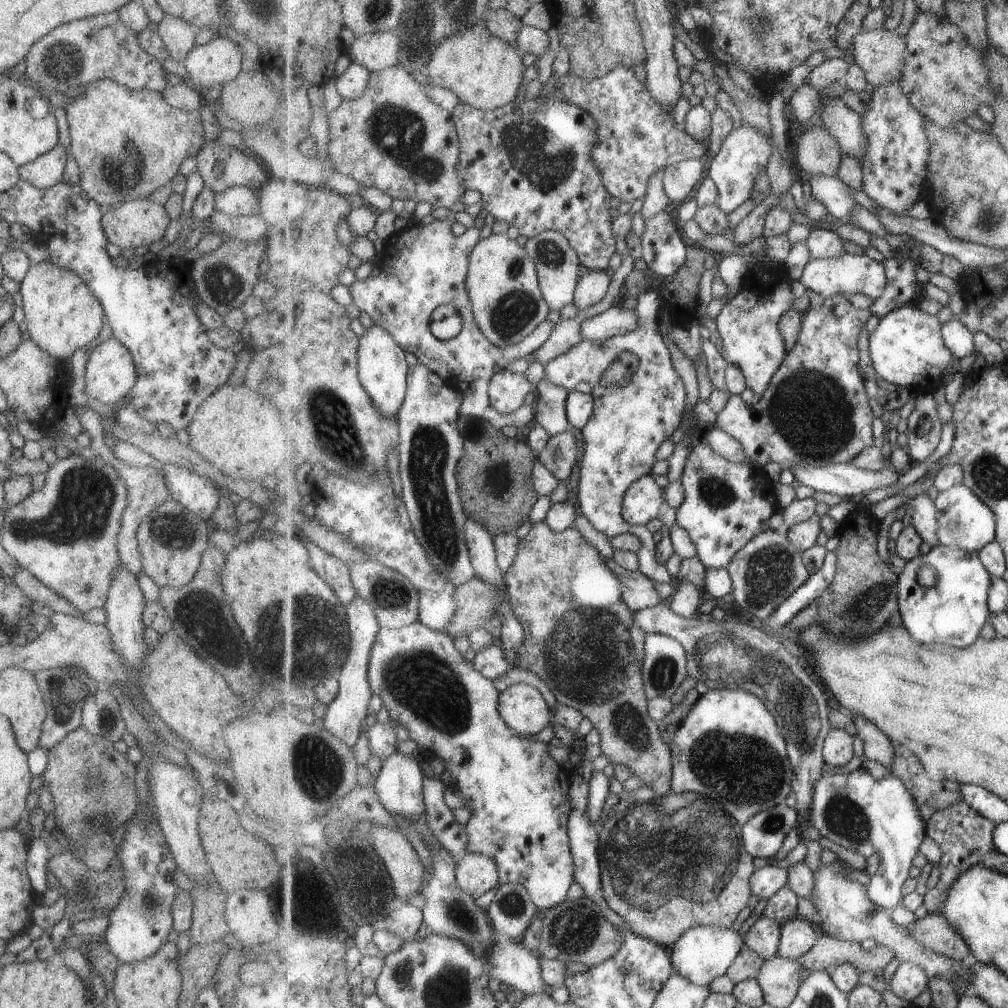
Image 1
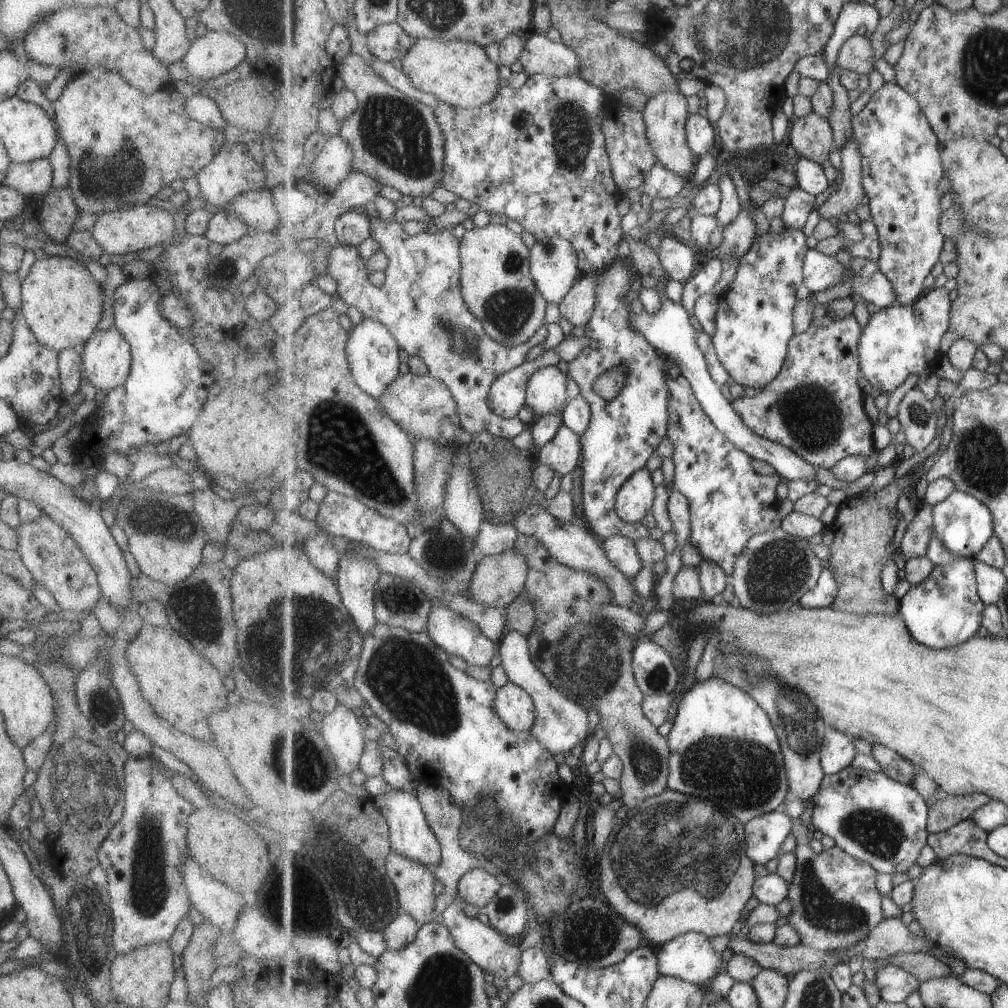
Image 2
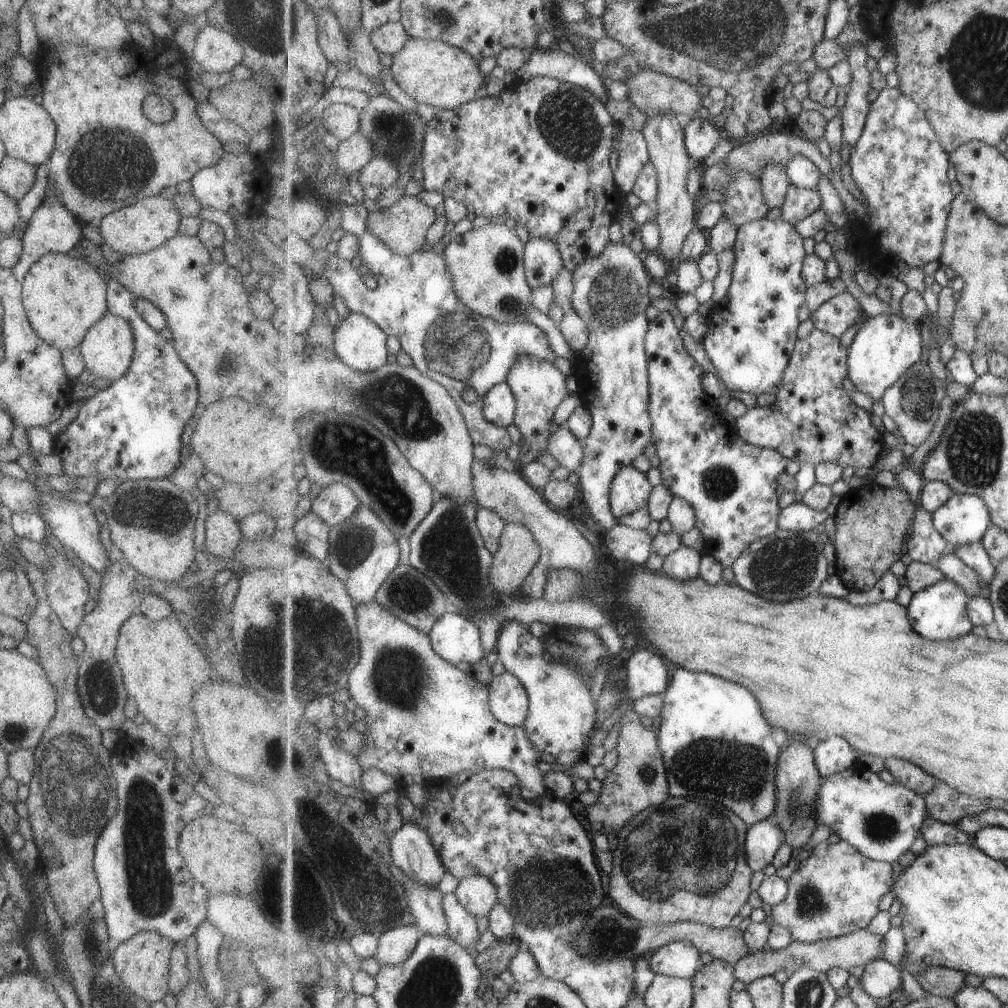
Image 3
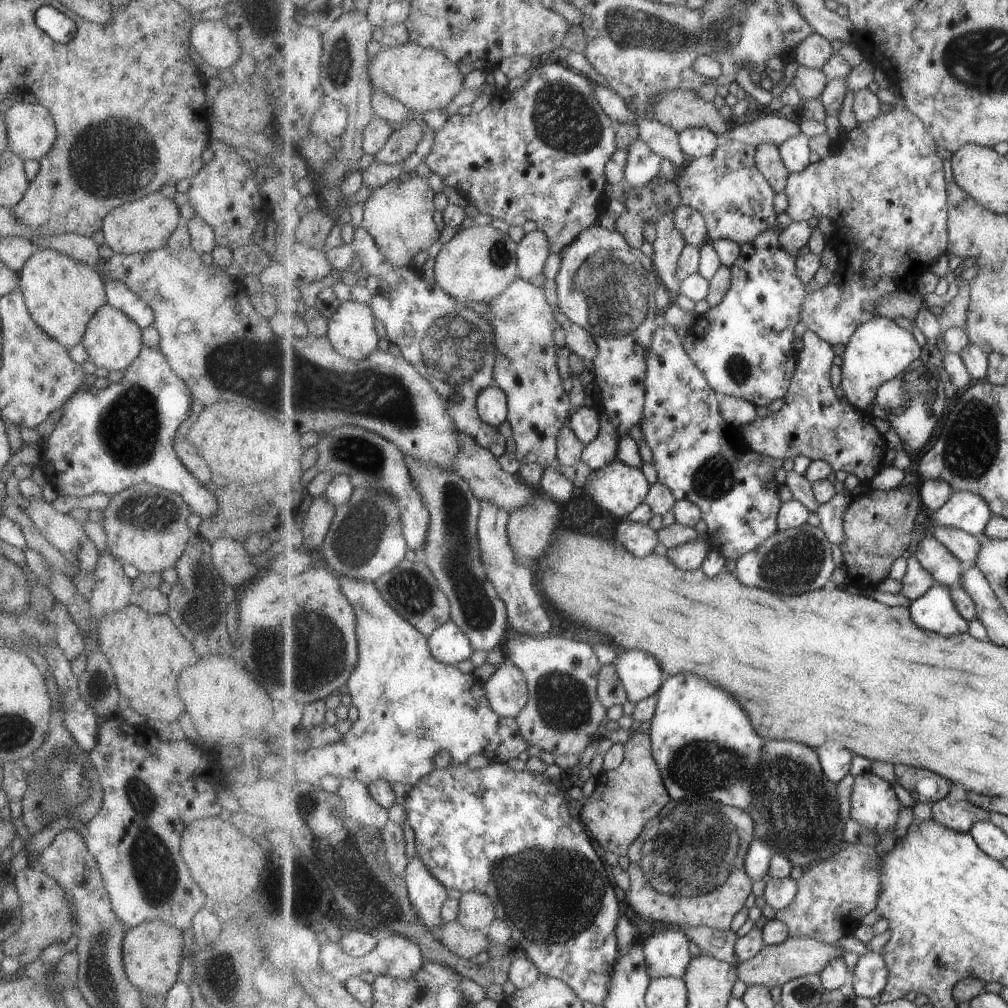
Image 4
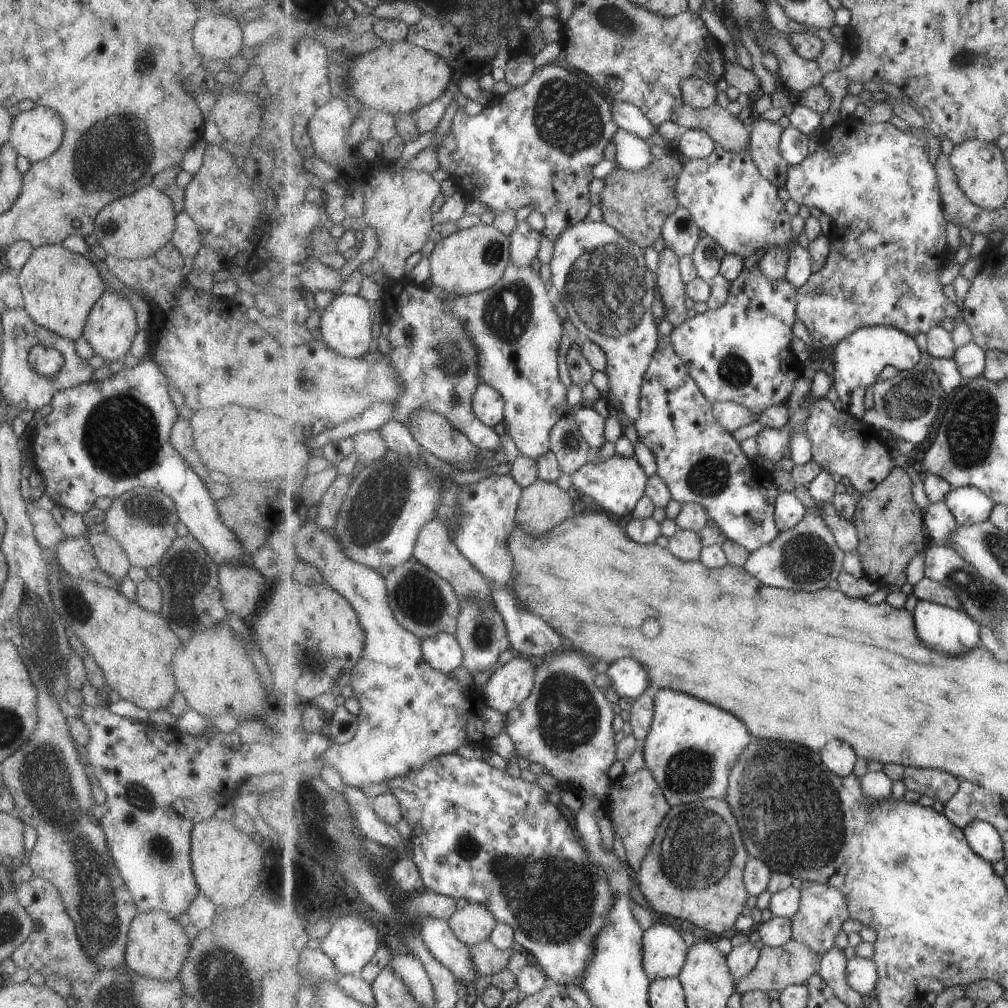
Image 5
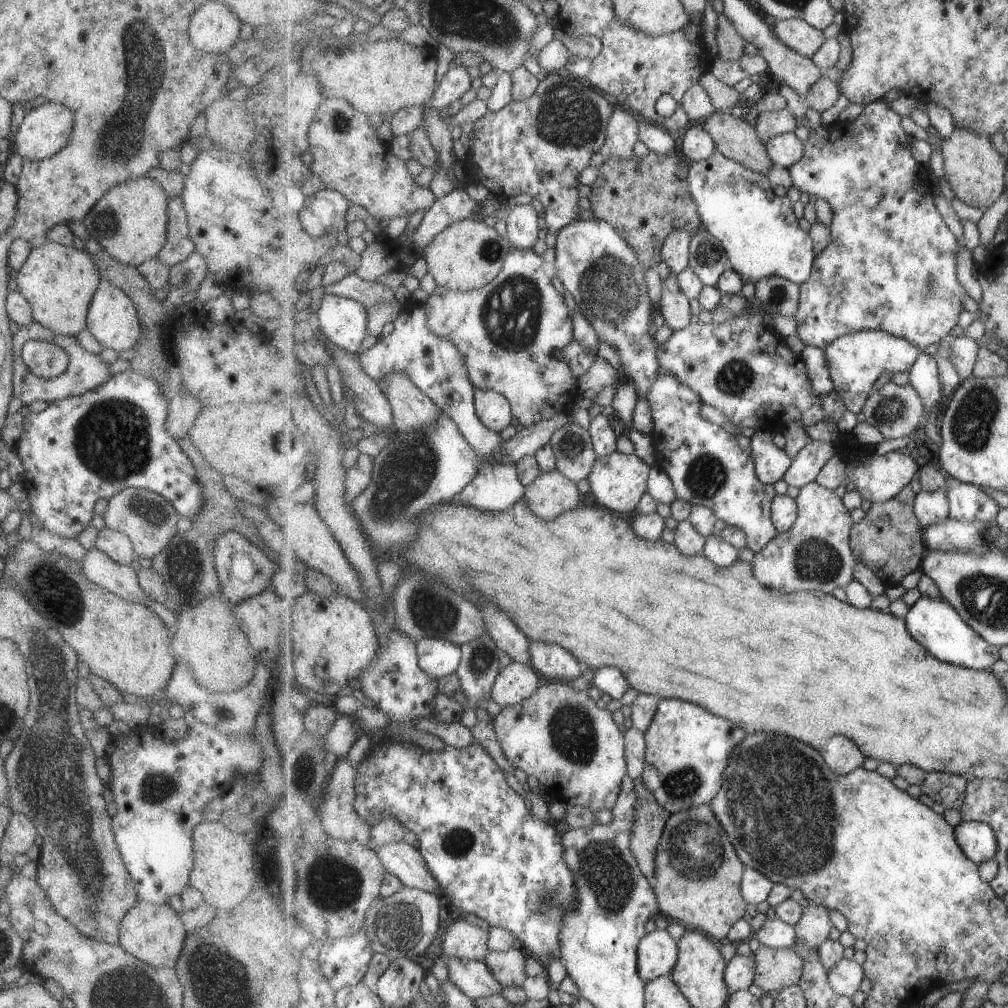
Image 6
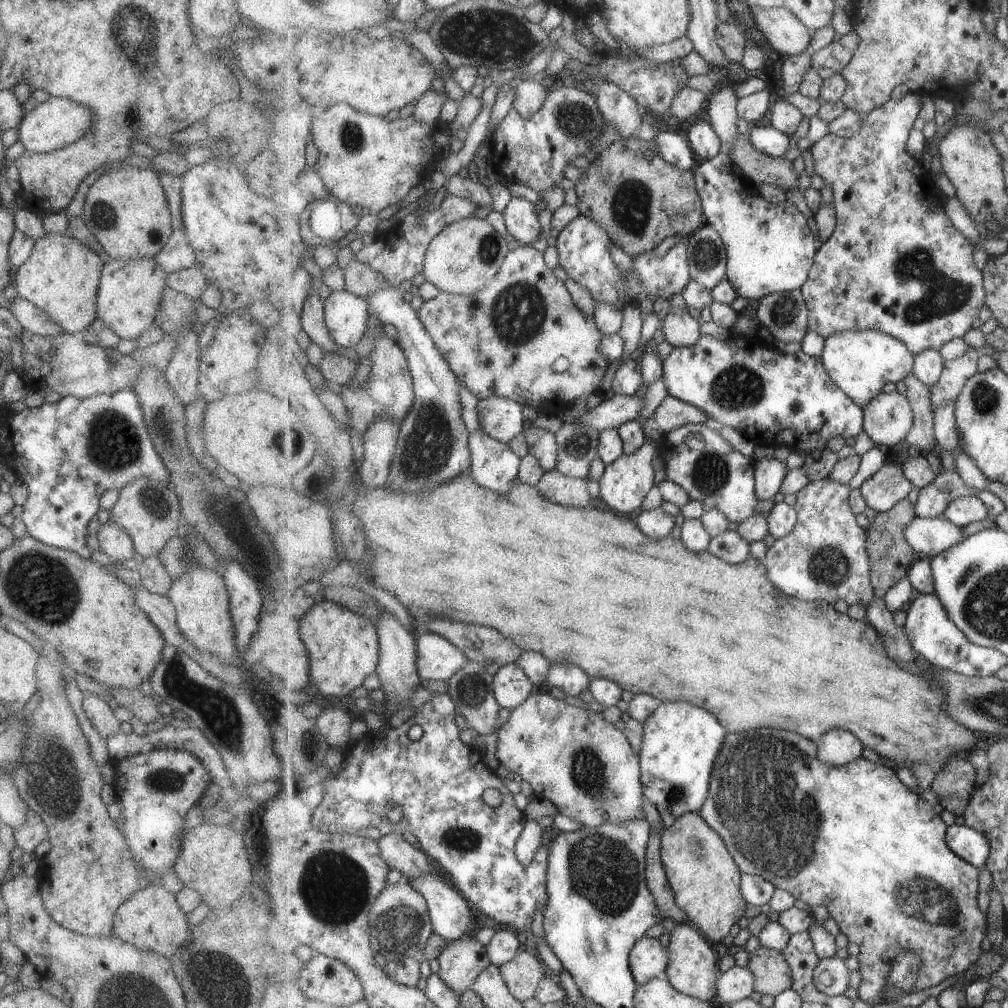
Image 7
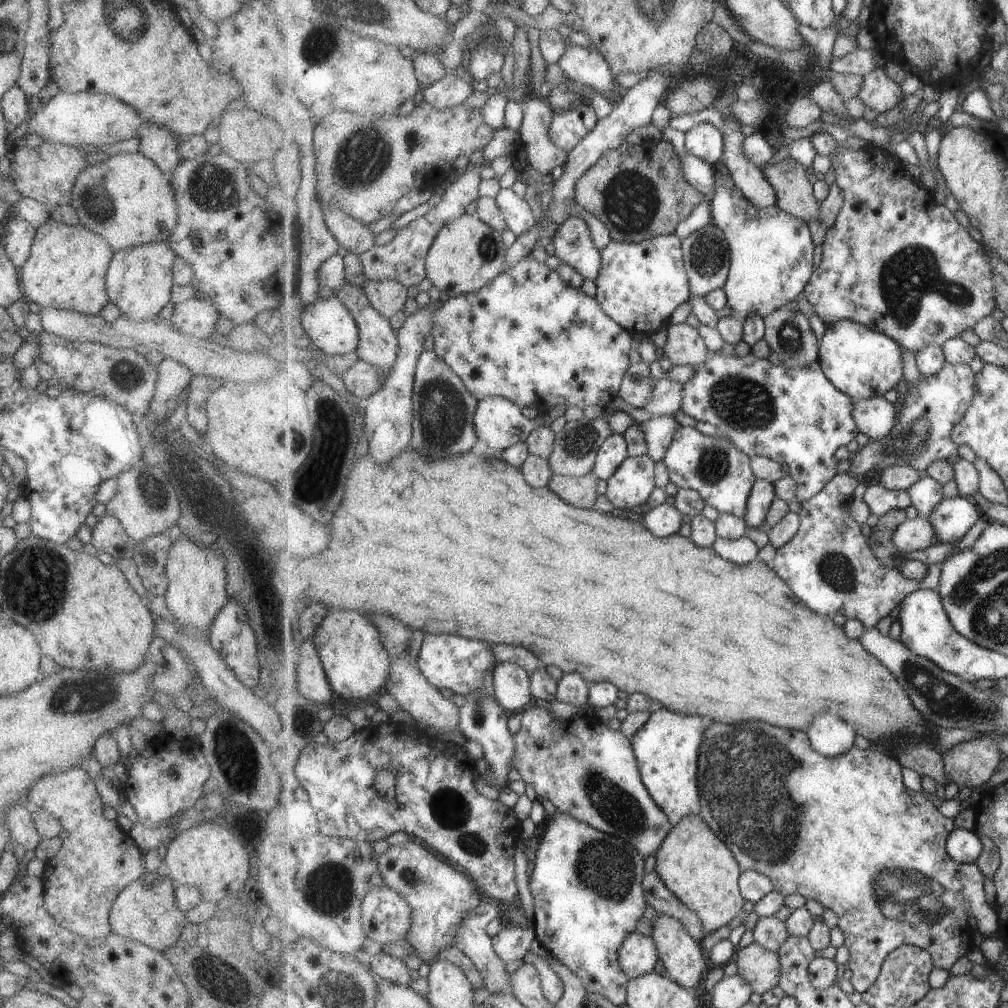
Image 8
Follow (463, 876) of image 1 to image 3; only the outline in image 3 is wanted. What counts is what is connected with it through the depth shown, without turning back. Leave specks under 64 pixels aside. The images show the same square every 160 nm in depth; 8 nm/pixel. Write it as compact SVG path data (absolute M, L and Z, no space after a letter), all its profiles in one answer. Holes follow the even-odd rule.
M487 876L463 878L454 893L458 902L476 918L488 916L499 900L497 886Z

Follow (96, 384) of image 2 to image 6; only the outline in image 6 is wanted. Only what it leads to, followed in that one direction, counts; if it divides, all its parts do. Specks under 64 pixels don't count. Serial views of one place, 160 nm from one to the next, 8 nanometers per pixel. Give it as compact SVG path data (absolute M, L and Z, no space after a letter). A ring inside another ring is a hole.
M101 278L86 312L86 327L101 346L117 353L135 348L141 332L140 320L131 299L118 286Z

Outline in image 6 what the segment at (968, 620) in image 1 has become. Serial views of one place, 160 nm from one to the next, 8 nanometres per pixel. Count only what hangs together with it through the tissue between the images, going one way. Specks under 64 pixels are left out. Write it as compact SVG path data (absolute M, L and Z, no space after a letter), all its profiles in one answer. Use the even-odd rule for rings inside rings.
M922 595L910 607L905 619L913 638L943 662L984 671L1001 658L999 647L989 644L944 598L934 599Z

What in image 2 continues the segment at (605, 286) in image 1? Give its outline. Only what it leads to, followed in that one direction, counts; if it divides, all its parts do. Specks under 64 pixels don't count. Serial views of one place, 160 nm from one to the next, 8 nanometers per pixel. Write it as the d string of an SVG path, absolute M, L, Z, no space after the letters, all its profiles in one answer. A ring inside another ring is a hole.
M584 274L573 288L567 293L565 299L559 304L561 316L565 317L573 326L584 325L584 330L593 316L598 276L596 274Z

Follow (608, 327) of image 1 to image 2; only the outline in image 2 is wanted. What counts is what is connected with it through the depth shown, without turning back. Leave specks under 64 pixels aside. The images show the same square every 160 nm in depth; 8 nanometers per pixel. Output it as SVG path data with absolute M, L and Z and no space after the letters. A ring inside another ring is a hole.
M669 298L666 301L667 306L664 304L662 309L655 314L651 314L647 309L642 313L632 312L632 328L643 333L656 349L677 364L681 370L681 374L692 384L696 397L702 404L704 411L709 415L709 418L741 450L744 450L754 459L772 464L776 472L788 481L816 479L817 467L815 465L808 463L802 456L799 456L789 447L753 432L746 425L743 417L738 412L735 412L732 402L729 402L723 396L723 392L721 392L722 385L711 376L706 354L699 348L696 330L693 328L693 324L691 324L691 311L688 311L681 303L672 302Z

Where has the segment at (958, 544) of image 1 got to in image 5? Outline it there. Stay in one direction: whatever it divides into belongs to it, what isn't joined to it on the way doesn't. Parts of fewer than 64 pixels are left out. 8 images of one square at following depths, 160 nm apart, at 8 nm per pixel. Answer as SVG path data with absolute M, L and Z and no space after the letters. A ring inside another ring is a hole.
M969 485L954 488L945 501L961 526L989 519L996 505L982 488Z

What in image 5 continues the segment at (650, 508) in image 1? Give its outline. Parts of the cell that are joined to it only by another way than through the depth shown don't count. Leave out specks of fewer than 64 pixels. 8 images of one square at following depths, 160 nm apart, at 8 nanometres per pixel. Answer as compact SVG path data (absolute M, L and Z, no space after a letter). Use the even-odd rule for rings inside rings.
M615 452L614 455L606 459L593 458L581 470L575 472L571 479L577 491L591 496L609 514L629 516L641 498L646 495L648 477L636 456L627 458Z

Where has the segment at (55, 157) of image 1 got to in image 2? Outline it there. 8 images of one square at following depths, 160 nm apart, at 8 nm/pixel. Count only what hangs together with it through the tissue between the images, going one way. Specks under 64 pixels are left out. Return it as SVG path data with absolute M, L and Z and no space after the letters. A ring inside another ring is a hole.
M33 159L24 163L10 161L1 184L15 189L25 197L45 195L52 181L52 168L48 159Z

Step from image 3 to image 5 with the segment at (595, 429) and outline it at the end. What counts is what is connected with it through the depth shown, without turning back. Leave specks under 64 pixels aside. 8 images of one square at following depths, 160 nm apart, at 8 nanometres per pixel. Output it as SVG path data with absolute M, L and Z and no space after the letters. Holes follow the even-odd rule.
M587 218L563 231L554 244L549 264L551 287L560 292L559 297L567 310L567 316L579 332L585 338L596 342L606 352L608 365L605 372L609 376L610 394L627 418L635 422L642 411L642 384L654 359L655 350L658 350L657 342L661 339L657 320L653 316L658 278L647 264L646 250L624 237L614 226Z

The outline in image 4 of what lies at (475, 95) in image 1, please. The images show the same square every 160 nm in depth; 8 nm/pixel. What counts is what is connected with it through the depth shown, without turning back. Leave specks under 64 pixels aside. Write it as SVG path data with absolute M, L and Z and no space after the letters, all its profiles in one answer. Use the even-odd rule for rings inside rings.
M409 42L398 47L382 48L372 58L369 72L375 91L389 93L415 115L430 110L444 110L465 88L465 75L458 63L436 48L425 48L417 43Z

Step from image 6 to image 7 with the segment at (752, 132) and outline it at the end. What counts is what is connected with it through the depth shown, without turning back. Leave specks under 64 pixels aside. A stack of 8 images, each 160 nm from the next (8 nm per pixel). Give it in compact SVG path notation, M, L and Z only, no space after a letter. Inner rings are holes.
M745 132L739 140L729 149L731 158L740 166L756 186L775 185L784 191L797 188L799 175L793 168L793 162L783 157L772 157L757 150L751 142L750 135Z

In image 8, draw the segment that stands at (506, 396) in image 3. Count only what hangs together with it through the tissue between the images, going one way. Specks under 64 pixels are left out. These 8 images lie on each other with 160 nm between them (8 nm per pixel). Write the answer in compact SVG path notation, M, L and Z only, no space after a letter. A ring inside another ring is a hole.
M490 396L478 402L475 426L479 438L499 453L518 442L525 442L537 428L521 407L505 397Z

